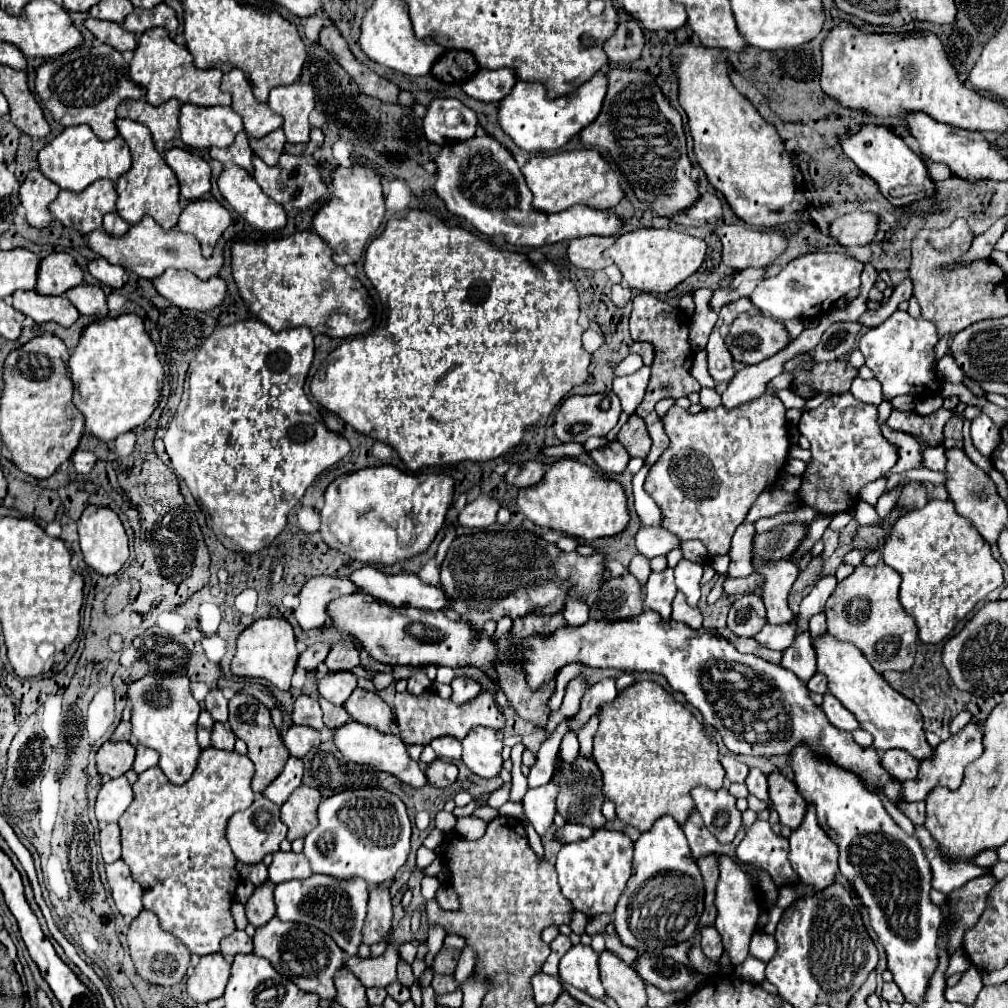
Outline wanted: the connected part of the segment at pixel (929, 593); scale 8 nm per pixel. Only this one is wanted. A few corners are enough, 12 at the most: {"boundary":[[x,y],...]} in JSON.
{"boundary":[[951,501],[888,531],[883,561],[921,643],[941,643],[1003,569]]}

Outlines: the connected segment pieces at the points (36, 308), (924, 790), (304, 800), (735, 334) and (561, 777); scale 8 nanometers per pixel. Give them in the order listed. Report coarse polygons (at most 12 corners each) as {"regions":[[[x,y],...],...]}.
{"regions":[[[15,291],[13,307],[35,323],[71,327],[79,311],[65,295]],[[973,719],[921,761],[917,779],[903,783],[907,801],[923,801],[935,785],[957,789],[963,769],[981,751]],[[301,785],[281,807],[287,839],[305,837],[317,827],[321,793]],[[741,313],[725,343],[735,361],[755,365],[785,349],[783,323]],[[579,757],[555,775],[557,811],[593,829],[601,813],[601,771]]]}

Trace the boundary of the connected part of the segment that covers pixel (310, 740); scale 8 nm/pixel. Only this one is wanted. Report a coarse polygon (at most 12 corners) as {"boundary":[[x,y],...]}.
{"boundary":[[291,725],[283,743],[293,757],[319,747],[319,731]]}

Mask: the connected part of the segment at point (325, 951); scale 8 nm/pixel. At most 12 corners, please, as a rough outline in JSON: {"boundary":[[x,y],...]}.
{"boundary":[[273,917],[255,955],[299,989],[335,997],[343,951],[323,931]]}

